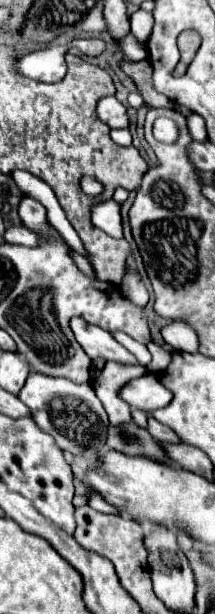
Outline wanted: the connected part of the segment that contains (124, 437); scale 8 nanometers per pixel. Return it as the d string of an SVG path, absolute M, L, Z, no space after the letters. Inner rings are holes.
M134 423L118 425L118 427L110 425L108 447L122 451L126 455L146 455L146 457L154 457L154 459L168 463L168 459L164 457L164 451L156 443L156 439L146 429L140 429Z

